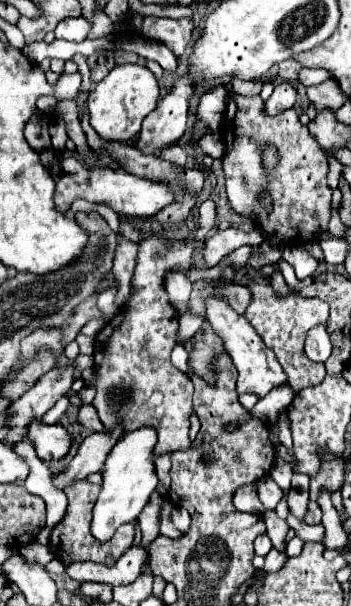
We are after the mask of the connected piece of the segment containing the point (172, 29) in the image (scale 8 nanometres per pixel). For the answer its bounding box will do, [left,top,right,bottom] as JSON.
[141,16,193,58]

